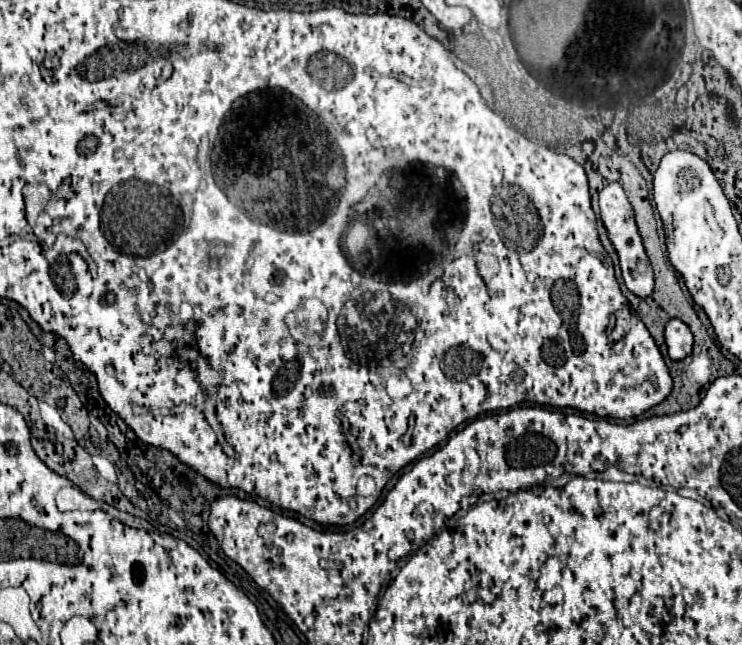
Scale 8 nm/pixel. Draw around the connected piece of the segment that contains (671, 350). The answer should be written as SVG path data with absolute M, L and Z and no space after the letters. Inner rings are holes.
M674 318L666 324L666 330L664 330L664 336L666 336L666 344L668 344L668 354L672 360L682 360L686 356L692 354L692 332L690 332L690 326L684 324L682 320Z

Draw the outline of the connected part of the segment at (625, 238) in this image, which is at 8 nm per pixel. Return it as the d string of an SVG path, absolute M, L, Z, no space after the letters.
M612 182L608 186L604 186L604 190L600 192L600 218L608 230L608 238L614 244L618 256L620 256L620 268L622 268L622 278L624 284L630 292L634 292L640 298L646 298L648 294L652 294L652 286L654 286L654 278L652 278L652 266L650 260L646 256L636 220L634 220L634 208L626 196L626 190L622 188L622 184Z

